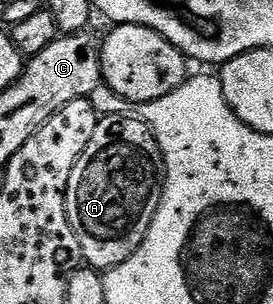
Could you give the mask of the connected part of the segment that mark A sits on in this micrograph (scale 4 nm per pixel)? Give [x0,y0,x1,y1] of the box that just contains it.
[66,114,166,272]

